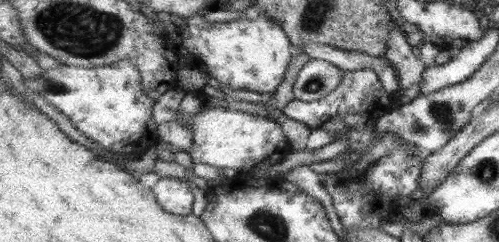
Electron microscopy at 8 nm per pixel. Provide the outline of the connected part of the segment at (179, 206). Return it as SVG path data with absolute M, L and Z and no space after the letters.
M161 178L153 186L153 190L166 211L176 215L192 214L194 193L189 182L178 178Z

